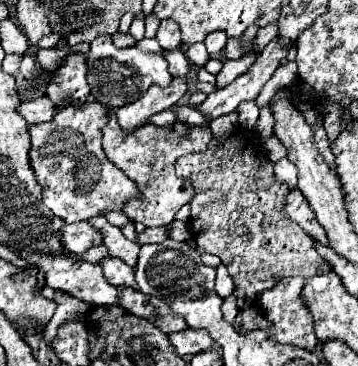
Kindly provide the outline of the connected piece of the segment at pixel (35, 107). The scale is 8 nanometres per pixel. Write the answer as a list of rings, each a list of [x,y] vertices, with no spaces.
[[[46,96],[20,104],[20,114],[26,118],[26,122],[30,126],[36,124],[36,122],[48,122],[54,116],[54,112],[56,112],[54,104]]]

